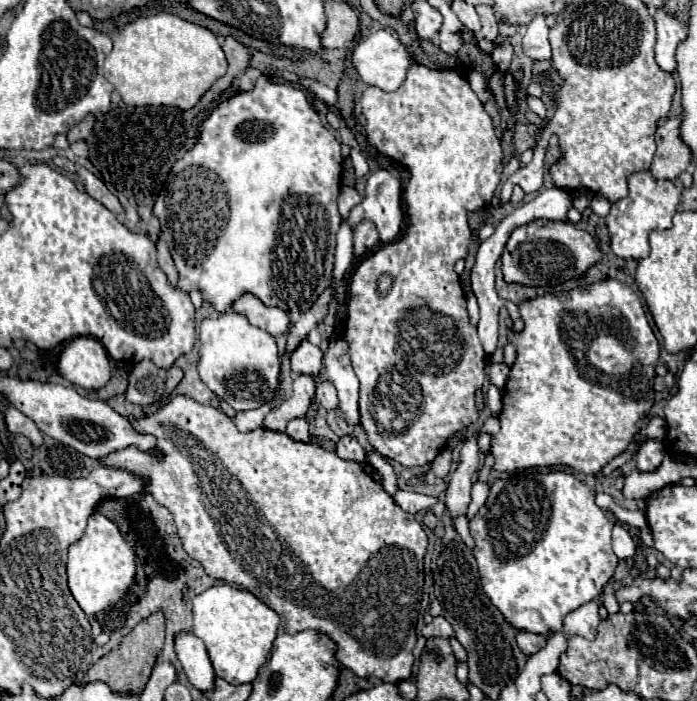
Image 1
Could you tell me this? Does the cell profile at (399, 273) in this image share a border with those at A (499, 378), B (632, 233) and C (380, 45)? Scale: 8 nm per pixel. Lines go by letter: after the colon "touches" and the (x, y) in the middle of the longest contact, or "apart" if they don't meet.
A: touches (487, 371)
B: apart
C: touches (394, 89)

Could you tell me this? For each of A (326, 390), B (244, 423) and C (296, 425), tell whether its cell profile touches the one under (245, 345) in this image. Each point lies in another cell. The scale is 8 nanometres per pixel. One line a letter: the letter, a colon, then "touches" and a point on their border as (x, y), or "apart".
A: apart
B: touches (257, 408)
C: apart

